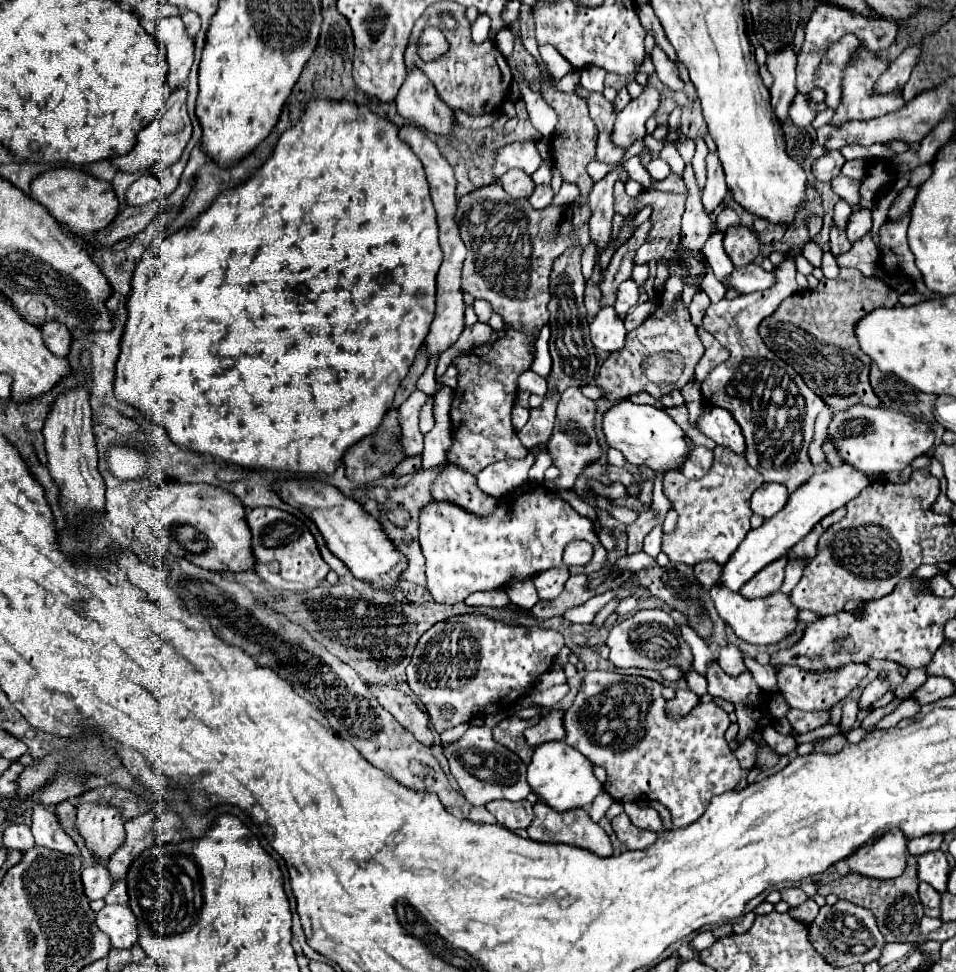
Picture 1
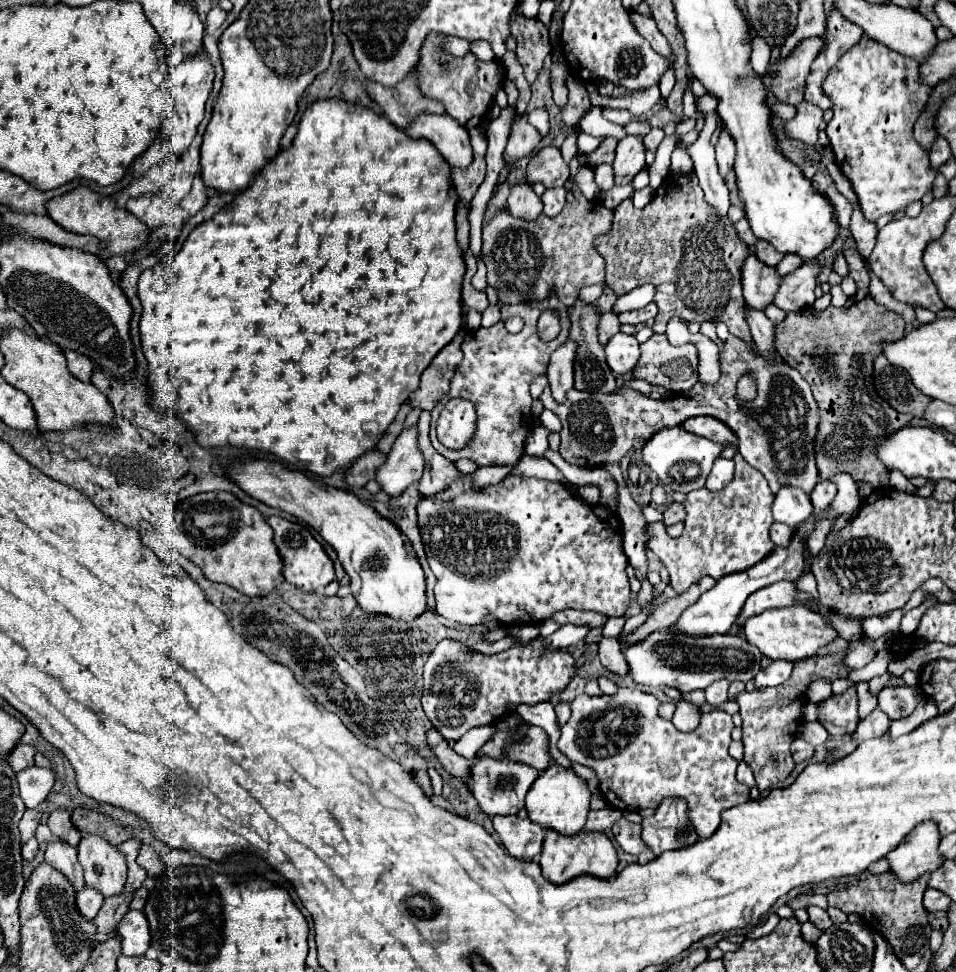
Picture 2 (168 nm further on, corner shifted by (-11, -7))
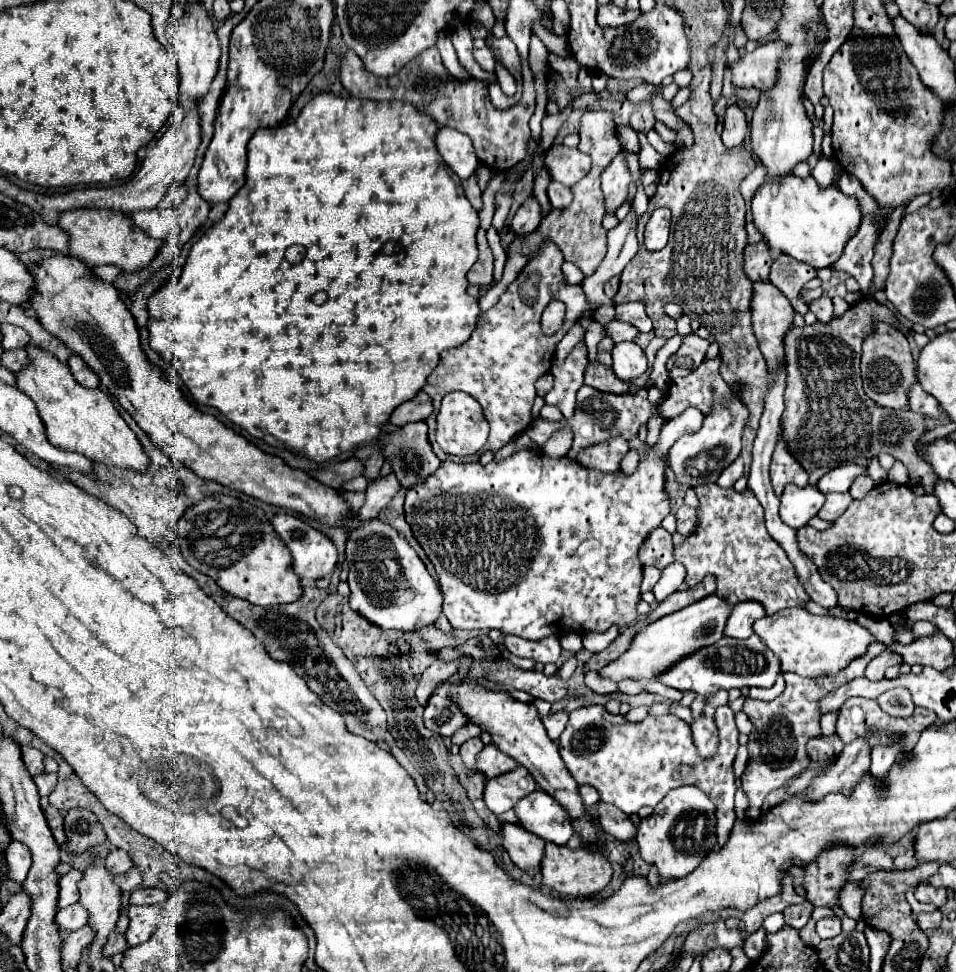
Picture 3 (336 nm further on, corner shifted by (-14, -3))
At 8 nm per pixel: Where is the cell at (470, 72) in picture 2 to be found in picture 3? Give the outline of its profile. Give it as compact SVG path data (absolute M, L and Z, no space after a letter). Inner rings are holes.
M485 46L485 48L479 48L479 50L475 50L473 54L475 54L475 60L481 64L481 68L483 68L483 70L487 70L487 72L493 72L493 70L495 70L493 52L491 52L487 46Z

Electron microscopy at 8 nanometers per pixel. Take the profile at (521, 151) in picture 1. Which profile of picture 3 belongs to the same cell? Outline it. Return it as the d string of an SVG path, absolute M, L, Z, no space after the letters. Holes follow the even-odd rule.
M557 144L545 154L545 164L547 168L551 168L553 180L571 186L589 172L591 158L577 148L567 148L563 144Z

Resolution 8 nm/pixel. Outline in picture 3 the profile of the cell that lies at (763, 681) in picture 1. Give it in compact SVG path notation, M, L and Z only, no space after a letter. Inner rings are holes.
M753 634L747 640L735 640L723 636L715 646L711 648L701 648L695 652L695 656L687 656L687 660L681 660L671 668L671 672L663 672L657 680L663 682L665 686L671 686L679 692L695 692L695 694L715 694L717 690L731 690L731 688L769 688L773 686L777 674L781 672L779 668L779 658L767 650L763 640Z

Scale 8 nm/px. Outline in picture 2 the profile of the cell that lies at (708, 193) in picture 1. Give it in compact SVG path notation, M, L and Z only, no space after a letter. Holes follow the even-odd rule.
M722 132L718 138L718 144L716 144L716 162L718 162L722 178L726 178L726 174L732 170L734 156L736 156L734 140L728 138L728 132Z

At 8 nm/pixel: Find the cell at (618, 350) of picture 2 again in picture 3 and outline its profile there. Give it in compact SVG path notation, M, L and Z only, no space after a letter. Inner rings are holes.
M619 342L613 348L613 372L623 382L633 382L647 370L647 356L635 342Z

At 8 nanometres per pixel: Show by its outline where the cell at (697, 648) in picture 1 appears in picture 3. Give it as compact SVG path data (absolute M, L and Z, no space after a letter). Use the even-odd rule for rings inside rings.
M715 692L715 696L697 696L689 706L693 714L691 732L701 758L713 758L717 752L719 736L715 726L715 710L723 704L727 704L727 692Z

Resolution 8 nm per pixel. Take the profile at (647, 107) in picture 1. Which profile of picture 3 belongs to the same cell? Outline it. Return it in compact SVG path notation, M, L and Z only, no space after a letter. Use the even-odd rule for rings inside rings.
M619 154L601 176L601 188L605 194L605 214L615 214L615 210L625 202L629 182L631 174L623 164L623 154Z

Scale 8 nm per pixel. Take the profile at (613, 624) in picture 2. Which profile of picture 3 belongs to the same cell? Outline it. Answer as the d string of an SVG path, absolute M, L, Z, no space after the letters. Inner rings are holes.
M611 628L611 632L603 632L603 634L587 634L583 636L583 648L597 654L605 650L617 636L619 636L619 628Z

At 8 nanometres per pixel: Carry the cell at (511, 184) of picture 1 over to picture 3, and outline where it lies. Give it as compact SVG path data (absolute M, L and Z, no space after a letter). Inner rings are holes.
M535 196L527 198L525 204L517 210L511 228L517 236L529 236L531 232L535 232L539 228L541 222L541 212L539 212L539 202L535 200Z

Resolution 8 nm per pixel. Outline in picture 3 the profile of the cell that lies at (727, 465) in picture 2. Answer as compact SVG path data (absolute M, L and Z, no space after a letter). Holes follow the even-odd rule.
M739 456L731 466L727 466L727 468L723 470L723 474L719 476L717 484L723 486L723 488L731 488L741 476L743 476L743 458Z

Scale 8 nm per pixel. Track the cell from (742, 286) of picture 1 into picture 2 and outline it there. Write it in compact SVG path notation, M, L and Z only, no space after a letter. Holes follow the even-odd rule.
M806 264L796 272L782 276L778 292L774 296L774 304L784 312L796 312L796 308L812 306L816 276L820 272L820 264Z

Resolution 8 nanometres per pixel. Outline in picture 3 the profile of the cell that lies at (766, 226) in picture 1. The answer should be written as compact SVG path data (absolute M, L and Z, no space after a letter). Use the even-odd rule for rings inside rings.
M759 242L759 244L751 244L745 248L745 274L751 282L765 282L769 280L769 268L773 264L773 258L771 258L771 250L765 242Z

